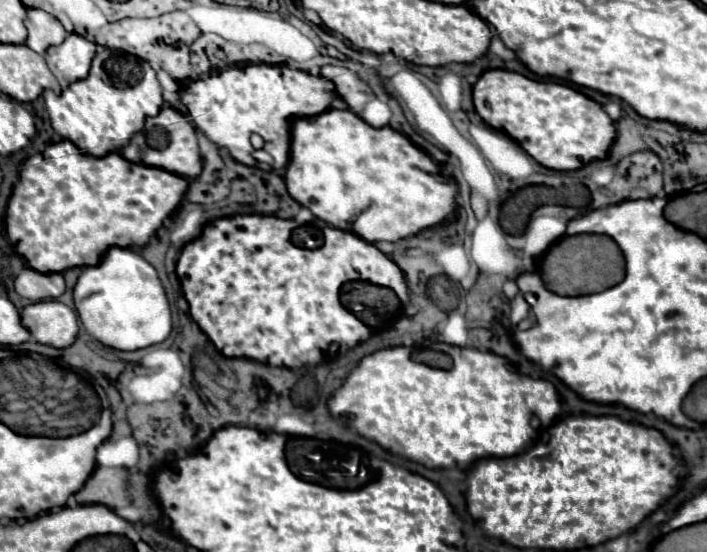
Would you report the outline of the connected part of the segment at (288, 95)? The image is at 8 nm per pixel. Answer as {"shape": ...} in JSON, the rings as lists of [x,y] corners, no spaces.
{"shape":[[[240,65],[228,67],[218,75],[190,81],[184,87],[182,103],[186,105],[194,125],[218,147],[226,147],[236,161],[258,167],[250,143],[250,135],[258,133],[266,141],[264,151],[274,157],[270,169],[284,169],[290,161],[292,121],[328,111],[334,97],[334,83],[324,77],[314,77],[306,71],[290,69],[288,65]]]}

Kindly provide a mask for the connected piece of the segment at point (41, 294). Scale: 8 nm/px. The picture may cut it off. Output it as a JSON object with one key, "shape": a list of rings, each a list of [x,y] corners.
{"shape":[[[26,267],[14,281],[16,293],[30,301],[56,299],[64,293],[64,277],[62,273],[38,273],[32,267]]]}

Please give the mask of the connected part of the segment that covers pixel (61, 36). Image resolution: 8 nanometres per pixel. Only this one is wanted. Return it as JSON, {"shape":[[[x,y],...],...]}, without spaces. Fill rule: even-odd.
{"shape":[[[28,9],[26,29],[28,29],[26,45],[40,55],[44,55],[48,47],[62,43],[68,35],[56,17],[42,9]]]}

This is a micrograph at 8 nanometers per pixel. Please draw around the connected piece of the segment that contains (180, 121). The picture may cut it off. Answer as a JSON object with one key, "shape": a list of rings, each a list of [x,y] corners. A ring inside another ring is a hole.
{"shape":[[[164,107],[156,117],[148,117],[144,131],[132,137],[132,141],[122,149],[122,155],[128,161],[152,165],[152,167],[162,167],[170,173],[182,175],[186,179],[194,179],[202,173],[202,157],[198,151],[198,137],[192,121],[180,113],[178,109]]]}

